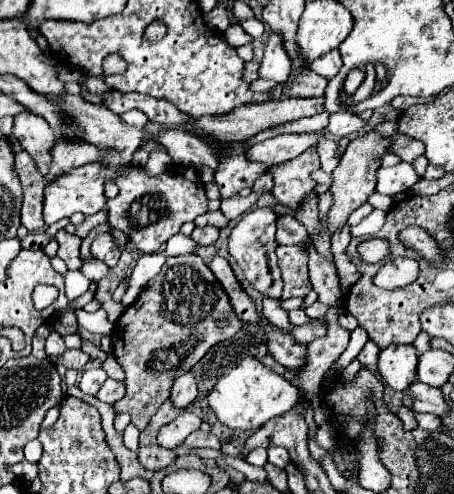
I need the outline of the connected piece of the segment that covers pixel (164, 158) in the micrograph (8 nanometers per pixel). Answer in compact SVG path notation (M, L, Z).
M157 152L157 154L149 154L147 172L149 172L151 176L159 176L161 172L165 172L165 168L167 168L169 164L171 164L169 154L161 154L161 152Z

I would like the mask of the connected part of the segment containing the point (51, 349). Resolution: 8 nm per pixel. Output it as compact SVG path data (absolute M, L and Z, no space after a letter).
M53 330L53 332L47 336L47 342L45 342L45 352L47 352L47 356L49 356L51 360L55 360L55 358L61 356L65 350L67 350L67 348L65 348L65 344L63 344L63 336Z

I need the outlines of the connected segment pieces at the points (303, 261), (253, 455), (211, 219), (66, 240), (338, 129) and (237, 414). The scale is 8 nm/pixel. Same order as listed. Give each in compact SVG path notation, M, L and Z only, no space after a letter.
M279 246L277 252L279 268L283 276L283 294L281 300L299 296L305 298L311 292L309 274L307 274L307 252L303 246Z
M259 447L251 451L246 457L246 461L257 467L264 467L268 462L266 449Z
M217 210L217 212L207 212L207 214L203 214L203 216L199 216L197 220L195 220L195 224L197 226L215 226L215 228L225 228L227 224L229 224L229 220L223 216L223 212L221 210Z
M59 230L55 240L59 242L59 252L57 256L67 264L69 270L81 270L83 262L79 258L79 246L81 246L81 240L73 234L67 234L65 230Z
M335 112L329 116L325 132L333 134L333 136L351 136L355 132L361 132L365 126L367 126L367 122L357 118L351 112Z
M249 356L243 358L227 376L223 376L215 384L215 388L207 396L207 402L223 426L235 430L257 430L273 416L285 414L295 408L297 396L297 386L293 386L289 380L285 380L265 364L261 364L257 358Z

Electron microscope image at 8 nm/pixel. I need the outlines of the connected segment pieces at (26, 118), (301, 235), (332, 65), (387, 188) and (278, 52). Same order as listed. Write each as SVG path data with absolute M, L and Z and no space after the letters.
M23 112L15 116L13 136L19 140L23 150L33 158L37 170L43 176L47 176L47 170L51 164L51 148L55 146L55 140L57 140L57 134L53 134L47 122L41 116Z
M281 214L277 218L277 242L279 244L301 244L309 240L309 232L291 214Z
M331 50L331 52L325 54L323 58L317 58L317 60L311 64L311 70L313 70L315 74L331 80L331 78L339 72L341 66L343 66L343 62L341 62L339 50Z
M399 162L391 168L379 168L377 170L377 192L385 196L395 196L399 192L411 190L411 186L417 182L417 174L411 164Z
M271 32L265 42L265 56L259 68L259 76L275 82L285 82L291 74L289 56L283 48L283 38L277 32Z

